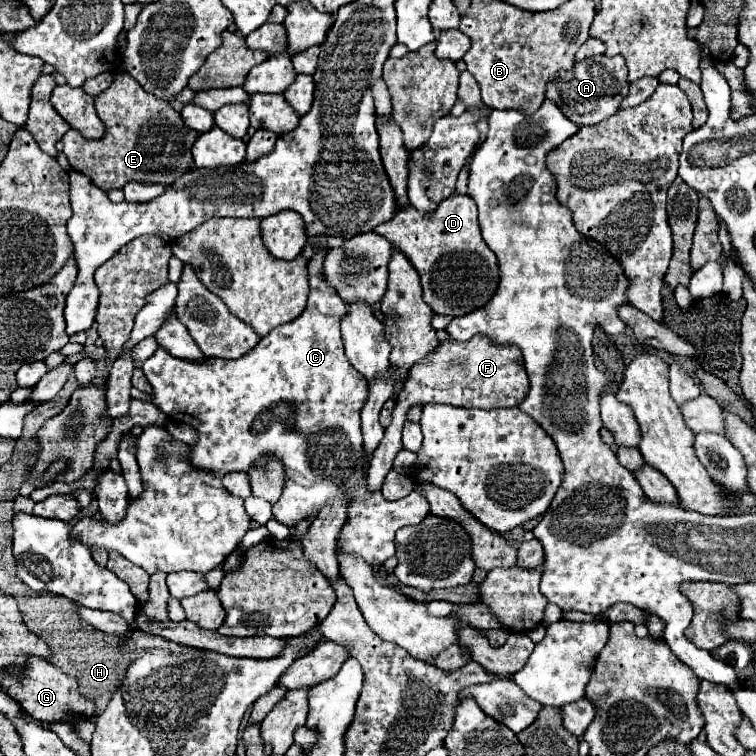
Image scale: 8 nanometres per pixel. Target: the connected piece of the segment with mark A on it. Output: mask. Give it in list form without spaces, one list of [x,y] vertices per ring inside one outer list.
[[[596,55],[584,59],[574,65],[572,71],[564,71],[548,85],[546,97],[554,101],[560,111],[576,125],[596,125],[606,117],[614,115],[620,107],[620,101],[628,95],[628,81],[626,81],[626,63],[622,55],[606,57]]]

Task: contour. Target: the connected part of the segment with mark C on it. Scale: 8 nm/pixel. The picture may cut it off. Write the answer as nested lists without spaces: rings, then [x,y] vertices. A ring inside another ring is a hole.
[[[316,253],[310,261],[308,261],[308,279],[310,279],[310,295],[308,295],[308,305],[306,309],[302,311],[302,315],[286,325],[280,325],[276,329],[272,329],[266,337],[262,337],[258,341],[258,345],[254,349],[250,349],[246,355],[242,355],[242,359],[218,359],[218,357],[208,357],[208,359],[200,359],[198,363],[194,361],[188,361],[188,359],[178,359],[174,355],[170,355],[166,349],[156,349],[156,353],[146,359],[142,363],[142,371],[148,379],[148,383],[152,385],[152,401],[156,407],[160,407],[172,421],[180,421],[180,423],[188,423],[192,425],[196,431],[198,431],[198,443],[192,447],[192,453],[190,453],[190,459],[196,467],[200,469],[210,469],[214,471],[216,475],[224,475],[224,473],[230,473],[230,471],[248,471],[252,465],[266,465],[268,461],[272,459],[280,459],[282,465],[284,465],[284,489],[282,489],[282,495],[280,495],[280,501],[276,501],[272,505],[272,513],[274,513],[274,519],[278,519],[282,525],[286,527],[296,527],[302,519],[308,519],[312,521],[314,515],[318,515],[318,511],[330,501],[334,499],[336,495],[344,495],[346,501],[348,501],[348,519],[338,535],[338,553],[342,555],[352,555],[352,557],[360,557],[364,559],[374,571],[382,567],[382,563],[386,559],[390,559],[394,555],[394,533],[400,529],[400,527],[406,527],[406,525],[418,525],[428,513],[428,501],[412,491],[408,497],[399,499],[398,501],[388,501],[382,499],[382,493],[380,491],[370,491],[368,489],[368,483],[366,483],[366,459],[364,459],[364,449],[362,449],[362,433],[360,433],[360,411],[366,403],[366,397],[368,397],[368,381],[350,365],[350,361],[346,359],[344,355],[344,347],[342,347],[342,337],[340,337],[340,319],[342,315],[346,315],[346,303],[336,295],[336,291],[322,279],[322,261],[324,261],[324,253]],[[328,429],[338,429],[342,431],[342,435],[318,435],[322,431],[328,431]]]

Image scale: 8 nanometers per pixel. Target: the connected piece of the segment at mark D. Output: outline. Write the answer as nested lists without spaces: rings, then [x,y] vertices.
[[[454,191],[448,199],[444,199],[436,207],[436,211],[426,213],[426,215],[420,213],[416,207],[406,205],[388,223],[378,225],[374,231],[384,235],[402,255],[408,257],[408,261],[414,265],[414,269],[420,275],[420,283],[422,283],[422,289],[424,289],[424,301],[438,315],[460,317],[460,315],[472,313],[472,311],[484,307],[492,299],[496,289],[498,289],[500,273],[498,273],[496,255],[480,239],[480,227],[478,227],[478,217],[476,217],[476,203],[468,195],[460,195],[458,191]]]

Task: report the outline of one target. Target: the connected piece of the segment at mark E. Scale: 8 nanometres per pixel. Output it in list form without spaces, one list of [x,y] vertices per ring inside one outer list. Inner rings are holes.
[[[120,73],[114,83],[96,97],[96,111],[106,125],[106,135],[102,139],[88,141],[78,135],[78,131],[68,131],[62,137],[62,143],[72,169],[90,177],[102,191],[122,189],[130,181],[160,183],[168,187],[190,171],[194,161],[190,149],[200,133],[184,125],[170,101],[146,93],[128,73]]]

